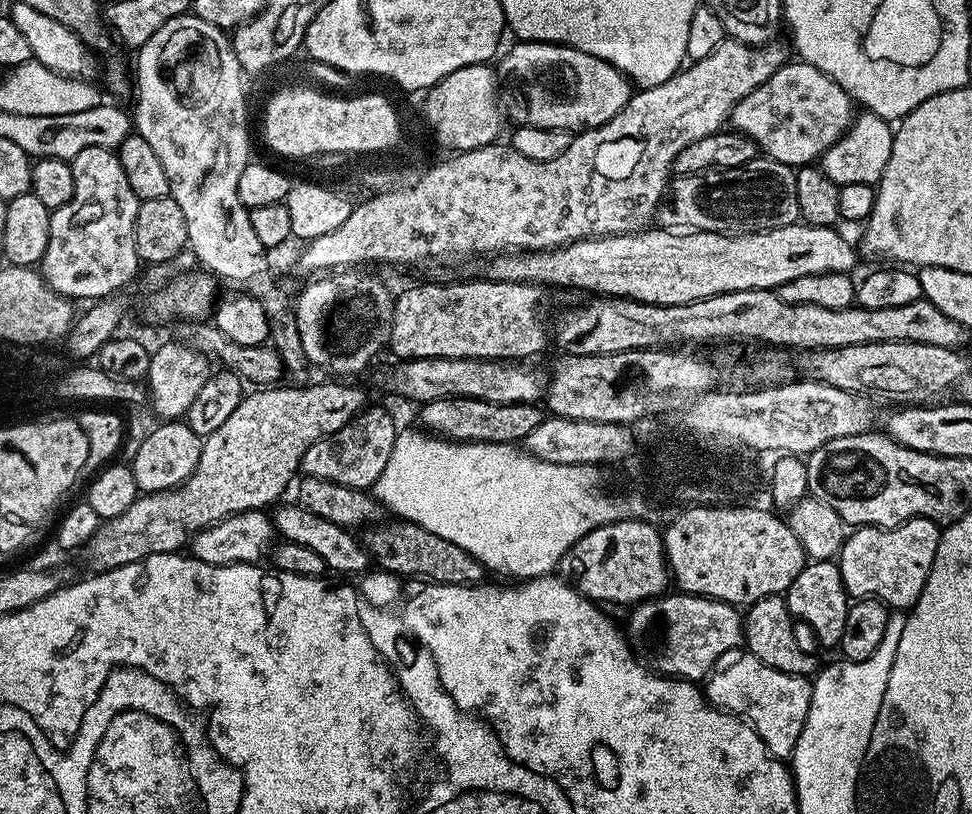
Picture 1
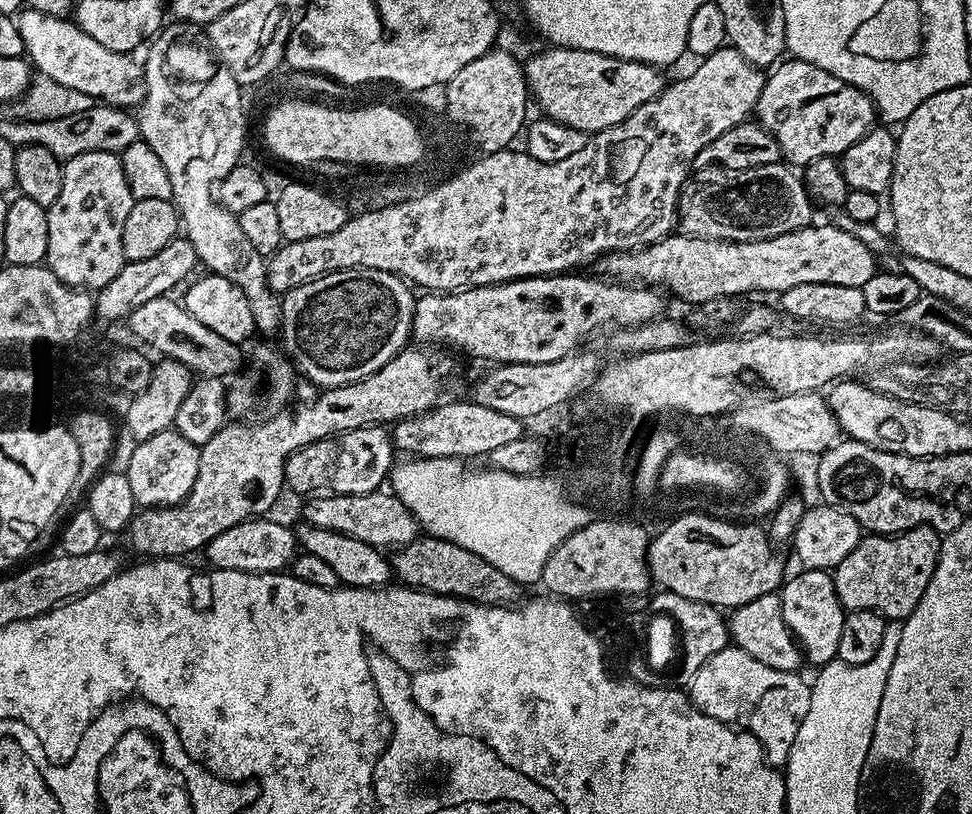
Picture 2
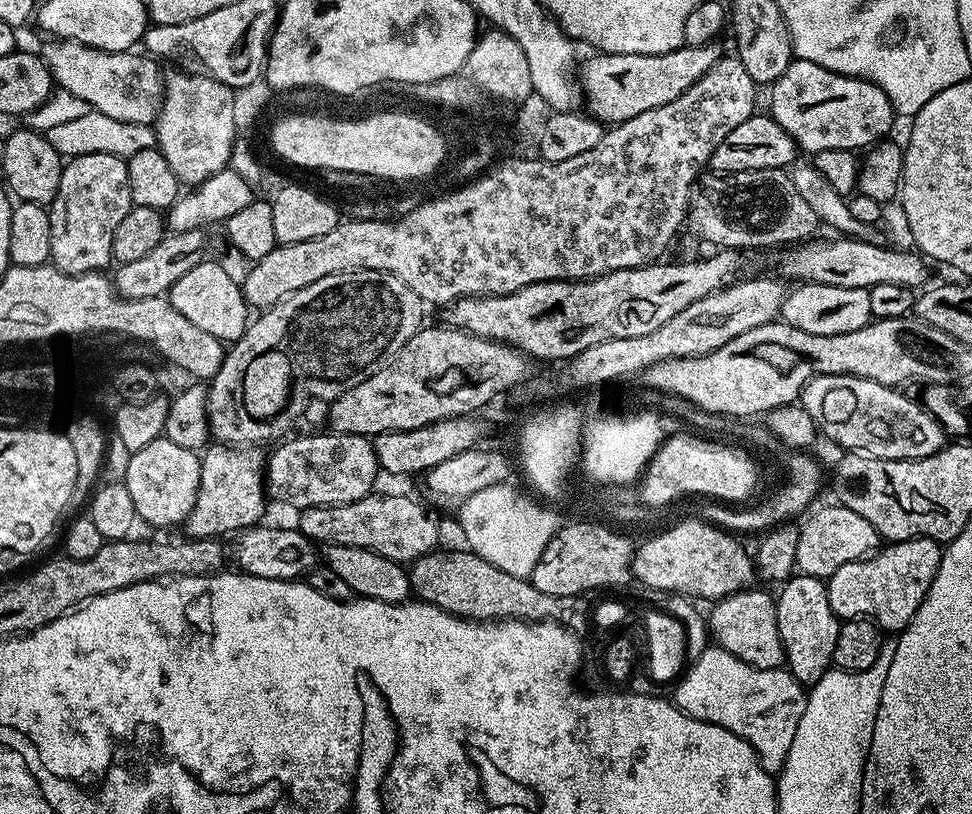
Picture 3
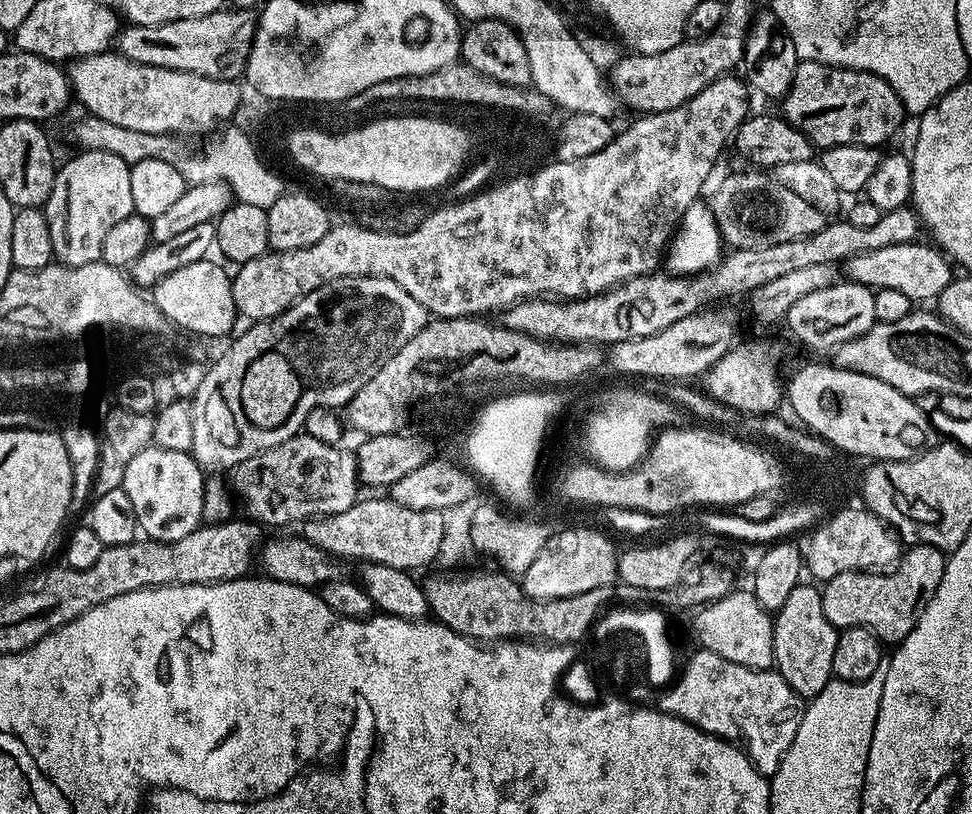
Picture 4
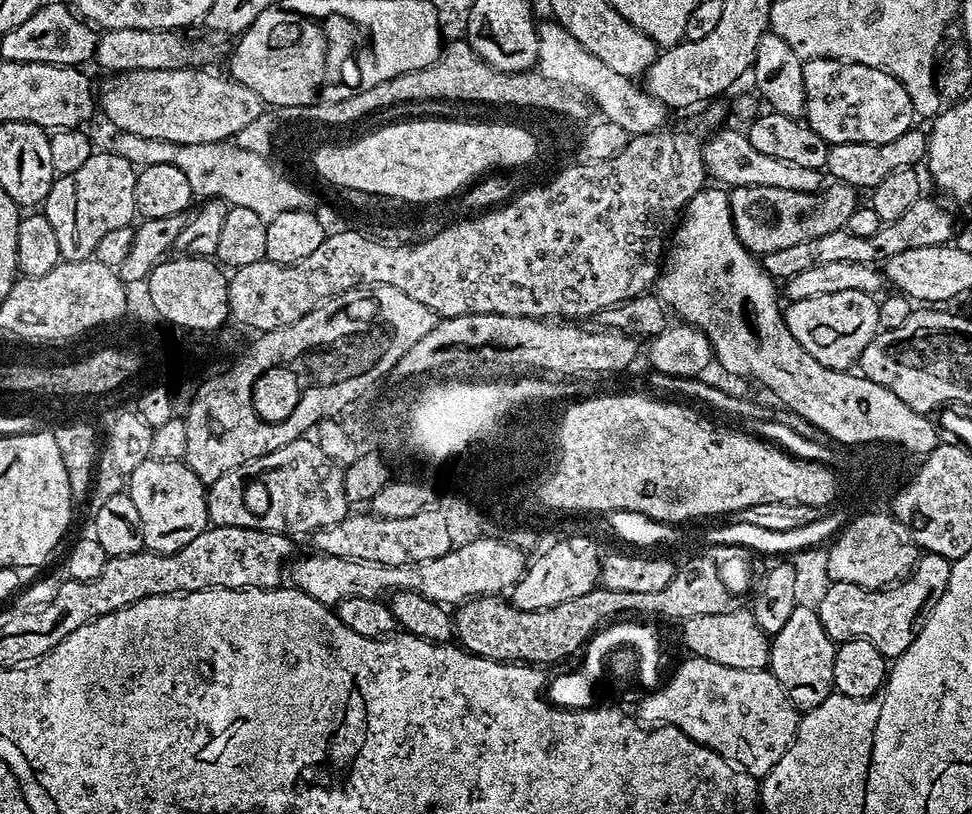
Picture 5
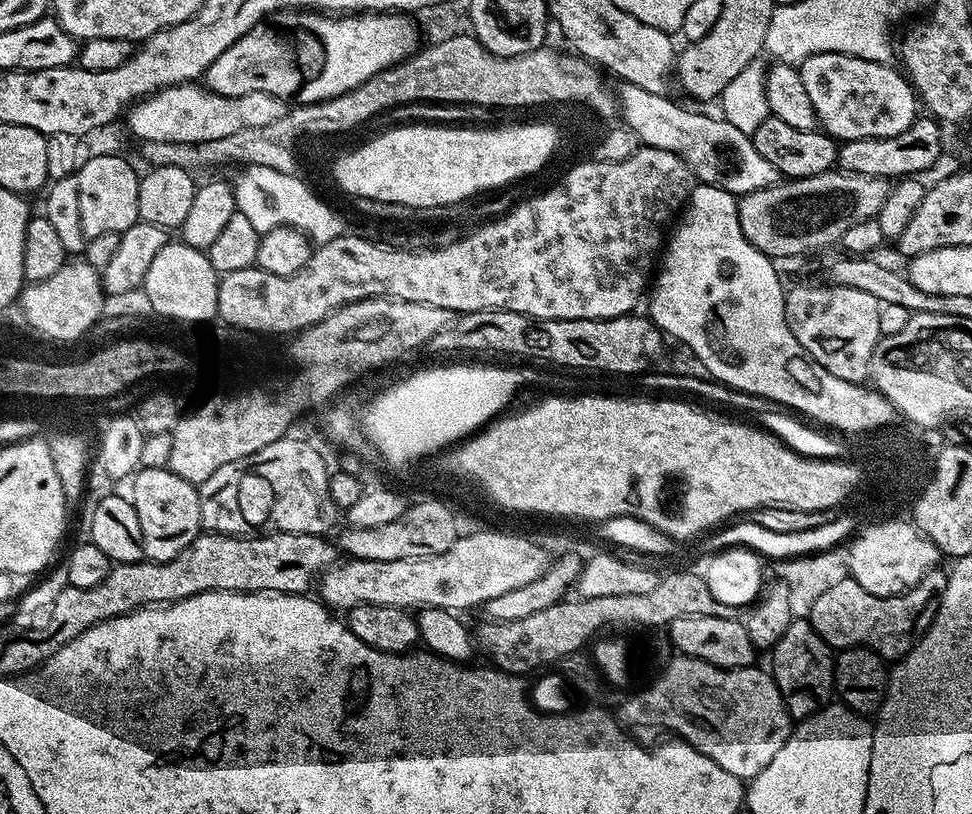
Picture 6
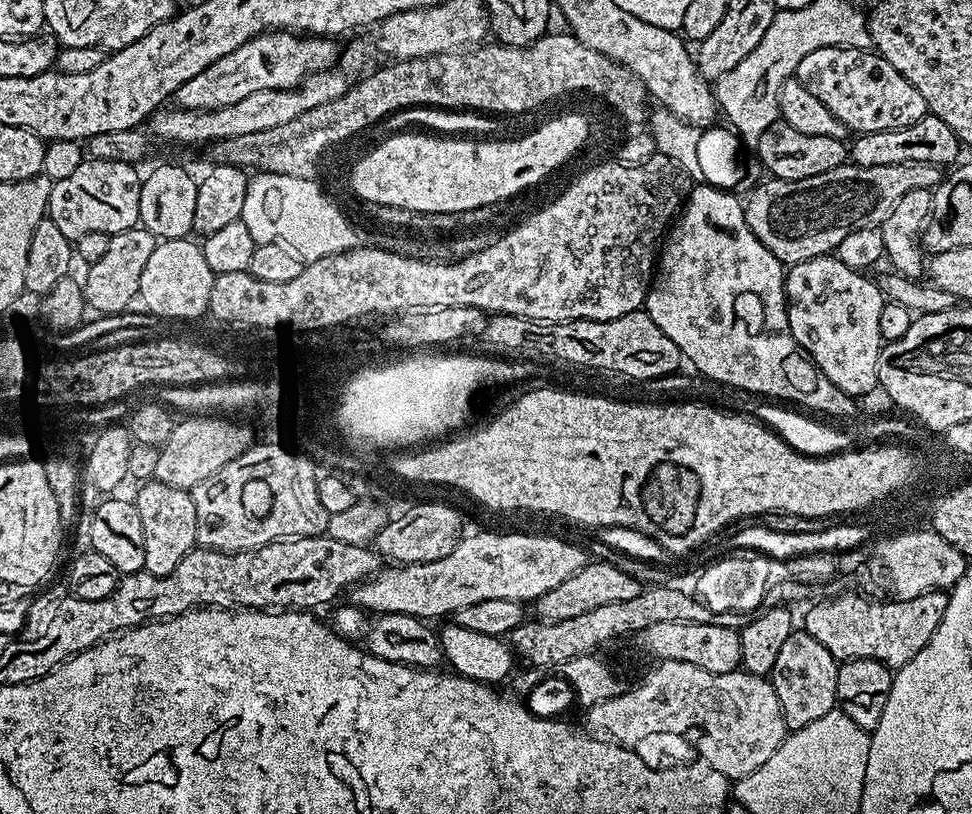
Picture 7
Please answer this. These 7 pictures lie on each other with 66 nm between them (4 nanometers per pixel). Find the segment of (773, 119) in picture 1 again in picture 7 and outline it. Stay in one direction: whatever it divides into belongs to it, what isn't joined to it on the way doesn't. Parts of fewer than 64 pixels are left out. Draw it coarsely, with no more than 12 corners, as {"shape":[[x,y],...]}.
{"shape":[[819,48],[794,76],[852,134],[929,115],[872,50]]}

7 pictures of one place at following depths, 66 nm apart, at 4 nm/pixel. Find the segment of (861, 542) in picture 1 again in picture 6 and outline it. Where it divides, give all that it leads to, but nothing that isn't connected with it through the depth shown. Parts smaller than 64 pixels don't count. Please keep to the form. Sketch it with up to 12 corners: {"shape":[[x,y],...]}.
{"shape":[[948,572],[899,596],[851,578],[807,620],[833,650],[903,658],[940,608]]}

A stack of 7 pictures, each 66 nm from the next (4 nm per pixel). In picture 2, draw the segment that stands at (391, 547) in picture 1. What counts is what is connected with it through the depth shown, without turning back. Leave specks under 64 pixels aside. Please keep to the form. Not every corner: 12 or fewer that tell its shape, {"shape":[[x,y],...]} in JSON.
{"shape":[[420,534],[391,553],[421,592],[515,605],[521,585],[486,558]]}

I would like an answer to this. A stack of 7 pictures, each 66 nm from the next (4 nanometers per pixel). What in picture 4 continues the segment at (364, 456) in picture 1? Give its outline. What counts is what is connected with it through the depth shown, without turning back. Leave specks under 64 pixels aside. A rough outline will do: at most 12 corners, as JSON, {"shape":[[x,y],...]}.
{"shape":[[301,434],[261,452],[261,526],[342,514],[357,453]]}

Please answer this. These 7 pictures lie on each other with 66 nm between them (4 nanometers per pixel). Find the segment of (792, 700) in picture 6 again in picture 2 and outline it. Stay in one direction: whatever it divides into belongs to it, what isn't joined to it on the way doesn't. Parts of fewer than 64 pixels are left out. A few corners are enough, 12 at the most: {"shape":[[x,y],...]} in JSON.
{"shape":[[804,568],[778,592],[809,665],[838,654],[846,610],[831,571]]}

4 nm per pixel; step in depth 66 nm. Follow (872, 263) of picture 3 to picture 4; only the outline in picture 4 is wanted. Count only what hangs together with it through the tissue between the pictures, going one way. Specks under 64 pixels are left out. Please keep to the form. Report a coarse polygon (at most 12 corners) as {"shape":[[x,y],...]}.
{"shape":[[928,242],[851,256],[853,284],[935,301],[953,265]]}

